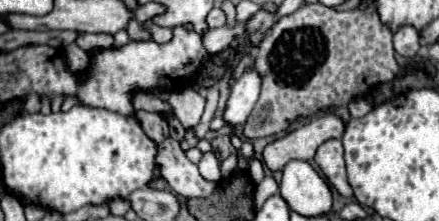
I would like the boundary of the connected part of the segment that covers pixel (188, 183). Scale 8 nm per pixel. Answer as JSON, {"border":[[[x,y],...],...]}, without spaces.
{"border":[[[171,137],[157,147],[155,163],[159,173],[167,179],[171,191],[187,199],[209,197],[219,187],[217,181],[207,181],[201,177],[197,165],[187,159],[181,145]]]}

